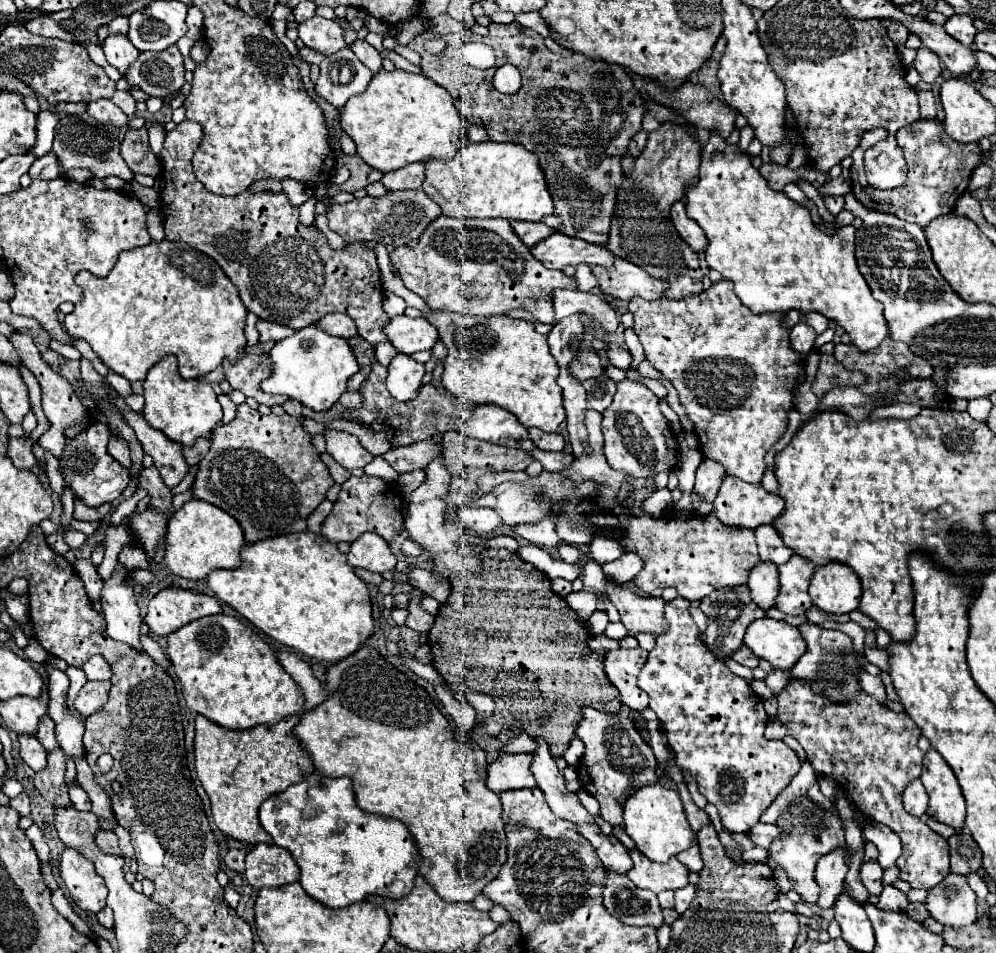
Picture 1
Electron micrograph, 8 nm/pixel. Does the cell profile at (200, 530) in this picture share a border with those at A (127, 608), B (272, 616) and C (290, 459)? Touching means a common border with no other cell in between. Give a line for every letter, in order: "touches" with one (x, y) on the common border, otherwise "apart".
A: apart
B: touches (229, 568)
C: touches (227, 512)

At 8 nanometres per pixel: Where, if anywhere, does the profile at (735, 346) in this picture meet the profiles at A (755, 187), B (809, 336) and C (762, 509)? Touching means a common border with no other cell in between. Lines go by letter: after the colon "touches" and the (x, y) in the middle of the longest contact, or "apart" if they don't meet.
A: touches (744, 304)
B: touches (792, 345)
C: touches (742, 479)

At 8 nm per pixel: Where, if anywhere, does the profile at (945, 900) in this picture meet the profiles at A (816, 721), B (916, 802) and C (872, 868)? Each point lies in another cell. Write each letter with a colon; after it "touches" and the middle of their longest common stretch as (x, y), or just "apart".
A: touches (940, 882)
B: apart
C: apart

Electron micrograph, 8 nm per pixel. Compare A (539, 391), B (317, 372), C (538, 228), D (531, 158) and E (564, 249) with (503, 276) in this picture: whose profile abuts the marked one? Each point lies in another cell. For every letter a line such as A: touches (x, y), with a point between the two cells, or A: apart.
A: touches (470, 314)
B: apart
C: touches (518, 236)
D: touches (475, 217)
E: touches (542, 262)

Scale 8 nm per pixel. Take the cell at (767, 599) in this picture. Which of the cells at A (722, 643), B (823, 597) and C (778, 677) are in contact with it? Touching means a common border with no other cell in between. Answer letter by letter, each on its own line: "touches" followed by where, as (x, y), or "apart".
A: touches (758, 604)
B: apart
C: apart

